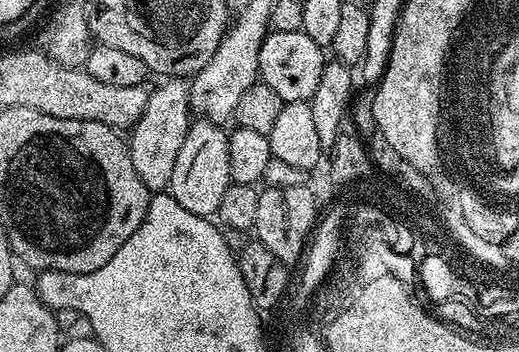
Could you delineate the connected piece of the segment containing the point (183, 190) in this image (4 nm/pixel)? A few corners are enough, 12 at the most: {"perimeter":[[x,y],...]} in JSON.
{"perimeter":[[195,120],[168,186],[184,209],[213,216],[231,183],[228,135]]}

